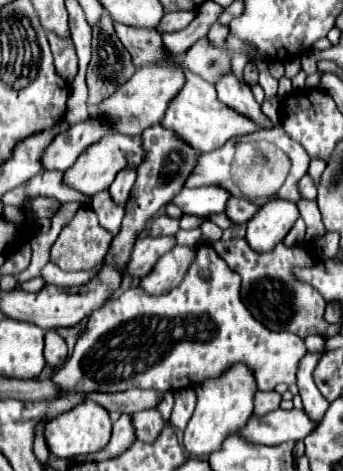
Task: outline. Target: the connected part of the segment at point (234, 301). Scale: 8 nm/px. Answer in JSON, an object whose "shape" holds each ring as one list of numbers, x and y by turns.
{"shape":[[202,243,196,251,196,259,186,271,184,281,166,295,148,297,138,287,122,293,118,299,110,299,102,309,94,311,88,319,84,335,80,335,70,359,52,375,52,381,64,391,76,393,116,393,130,387,156,389,156,391,178,391,194,387,208,377,220,375,232,363,246,363,252,367,258,389,272,391,278,383,296,383,296,371,300,359,308,353,304,341,298,335,280,331,268,331,256,321,240,299,240,275,230,271,230,267,212,251,208,243]]}

